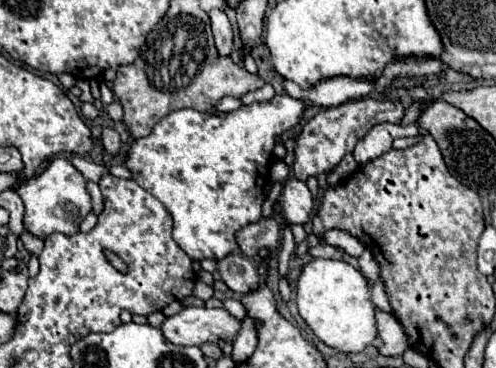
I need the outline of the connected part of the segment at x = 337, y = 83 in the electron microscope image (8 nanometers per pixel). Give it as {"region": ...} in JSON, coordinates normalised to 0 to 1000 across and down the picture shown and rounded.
{"region":[[[675,207],[675,212],[655,212],[639,223],[635,234],[611,245],[595,223],[579,217],[575,223],[575,250],[595,266],[623,277],[631,288],[683,288],[704,272],[736,266],[756,245],[756,223],[744,212],[700,212],[700,207]]]}

